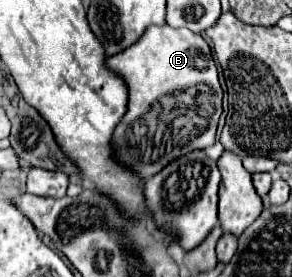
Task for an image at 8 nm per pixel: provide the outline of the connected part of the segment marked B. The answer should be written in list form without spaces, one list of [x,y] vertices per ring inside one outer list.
[[[169,25],[149,27],[141,41],[133,43],[123,53],[107,57],[107,69],[121,75],[129,89],[127,113],[111,137],[113,161],[127,167],[141,183],[159,173],[169,161],[197,149],[207,149],[215,143],[217,113],[221,113],[221,85],[211,49],[201,35],[195,35],[189,29],[173,29]]]

